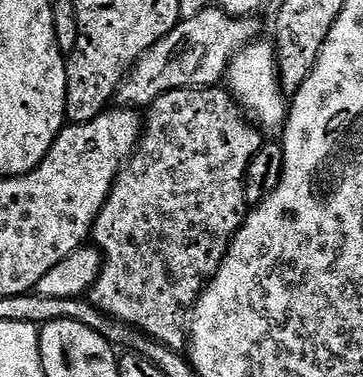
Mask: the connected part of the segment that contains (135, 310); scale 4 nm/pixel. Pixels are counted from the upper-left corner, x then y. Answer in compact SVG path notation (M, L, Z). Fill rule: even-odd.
M221 86L197 89L185 87L179 91L164 93L156 102L151 103L144 115L144 130L142 138L138 141L138 148L134 150L134 154L130 156L122 172L118 174L118 179L110 190L108 201L104 209L100 209L94 222L92 243L102 252L102 268L98 274L98 280L88 292L90 302L102 308L107 315L125 321L129 326L149 335L150 338L155 339L157 343L162 343L168 349L185 352L188 347L188 320L191 311L194 310L194 303L202 296L202 291L210 282L211 277L220 269L230 248L230 242L234 239L234 234L241 229L248 214L246 170L252 157L256 157L256 153L262 148L263 142L263 132L247 118L229 90Z

